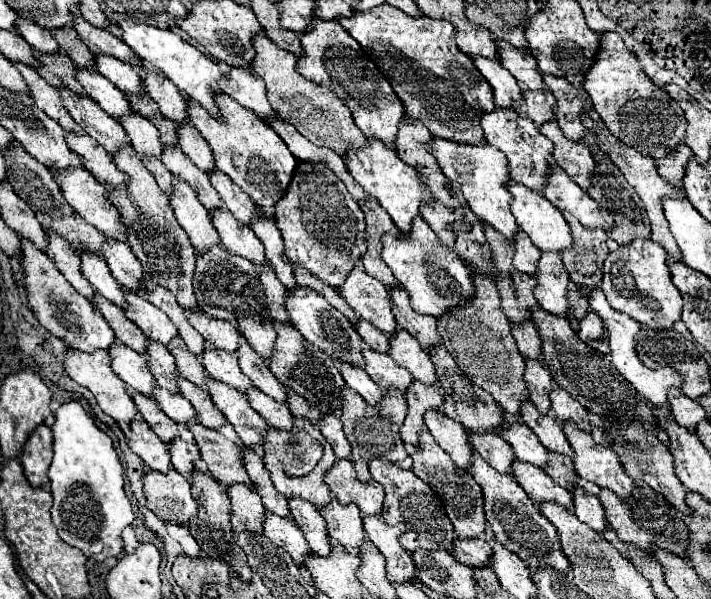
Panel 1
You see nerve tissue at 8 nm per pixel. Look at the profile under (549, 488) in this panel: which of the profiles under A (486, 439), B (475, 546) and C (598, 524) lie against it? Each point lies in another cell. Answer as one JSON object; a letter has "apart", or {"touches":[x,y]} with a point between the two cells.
{"A":{"touches":[510,465]},"B":"apart","C":{"touches":[572,500]}}

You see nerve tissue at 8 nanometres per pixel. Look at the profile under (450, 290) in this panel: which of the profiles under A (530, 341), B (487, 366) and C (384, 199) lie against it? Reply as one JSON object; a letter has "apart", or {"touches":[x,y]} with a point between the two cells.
{"A":"apart","B":{"touches":[465,300]},"C":{"touches":[410,225]}}

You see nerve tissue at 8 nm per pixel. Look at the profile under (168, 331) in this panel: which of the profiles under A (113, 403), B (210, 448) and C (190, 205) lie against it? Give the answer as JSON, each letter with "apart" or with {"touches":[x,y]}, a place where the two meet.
{"A":"apart","B":"apart","C":"apart"}

